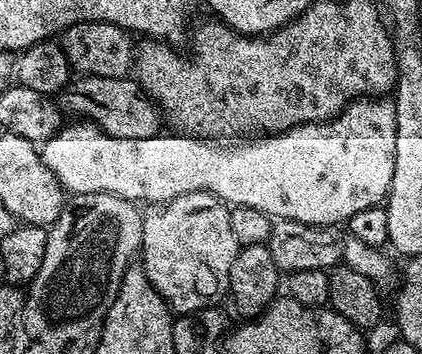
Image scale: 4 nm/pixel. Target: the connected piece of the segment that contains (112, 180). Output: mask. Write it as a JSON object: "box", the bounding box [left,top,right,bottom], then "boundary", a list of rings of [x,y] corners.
{"box":[41,99,397,225],"boundary":[[[356,99],[330,121],[317,121],[313,125],[296,125],[293,129],[286,129],[284,133],[272,133],[259,135],[254,139],[243,139],[238,143],[224,143],[219,139],[204,139],[201,137],[188,137],[186,135],[160,135],[149,139],[117,139],[108,133],[102,133],[95,125],[90,123],[75,123],[79,125],[64,124],[59,132],[54,133],[48,141],[42,142],[41,152],[45,167],[57,175],[57,179],[63,184],[68,194],[77,193],[112,193],[118,197],[124,197],[127,201],[144,203],[162,203],[172,201],[174,197],[180,197],[193,191],[205,191],[218,197],[228,206],[257,207],[257,211],[265,211],[267,216],[280,221],[296,221],[297,223],[309,223],[310,225],[333,225],[346,223],[350,217],[357,215],[357,211],[365,211],[365,207],[373,207],[380,204],[386,198],[391,189],[391,180],[395,170],[395,152],[397,151],[397,115],[395,114],[395,102],[391,99]]]}

